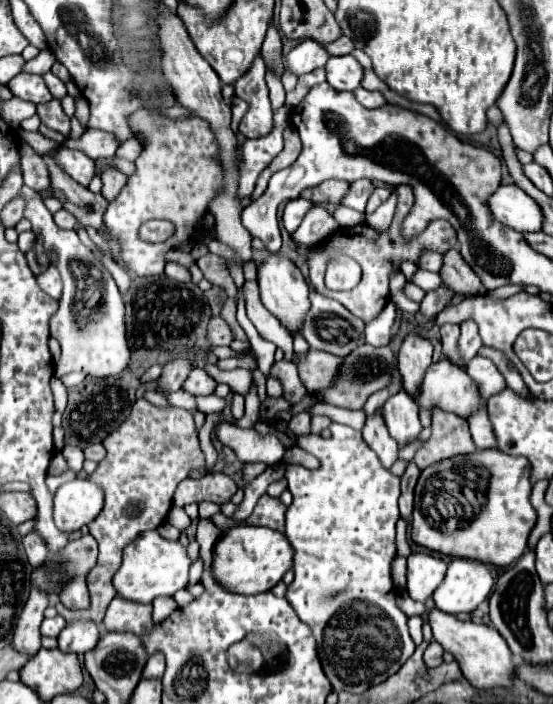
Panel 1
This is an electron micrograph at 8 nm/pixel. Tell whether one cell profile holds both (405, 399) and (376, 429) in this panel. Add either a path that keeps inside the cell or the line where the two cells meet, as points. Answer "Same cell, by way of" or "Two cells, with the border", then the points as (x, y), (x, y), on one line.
Two cells, with the border (381, 409), (381, 415), (384, 419), (384, 422), (386, 423), (386, 428), (388, 429), (390, 436), (394, 438), (396, 442), (398, 442), (399, 447)

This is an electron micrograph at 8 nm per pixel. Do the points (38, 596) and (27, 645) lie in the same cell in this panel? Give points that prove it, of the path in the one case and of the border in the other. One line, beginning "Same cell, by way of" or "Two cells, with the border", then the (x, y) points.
Same cell, by way of (29, 613), (28, 644)

